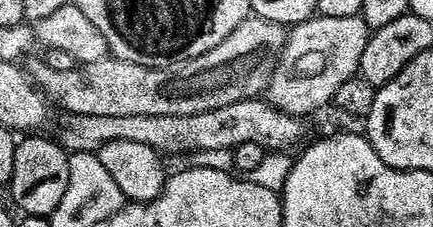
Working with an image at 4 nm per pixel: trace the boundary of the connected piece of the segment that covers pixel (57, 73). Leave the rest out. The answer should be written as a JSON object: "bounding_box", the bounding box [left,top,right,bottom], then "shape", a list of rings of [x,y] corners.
{"bounding_box":[24,16,287,116],"shape":[[[251,16],[232,28],[216,48],[208,48],[208,52],[176,64],[145,66],[107,56],[95,62],[76,64],[67,70],[57,70],[48,68],[41,57],[34,56],[25,63],[24,69],[51,103],[59,102],[63,111],[71,114],[192,116],[224,104],[236,104],[245,98],[259,97],[270,85],[287,33],[287,27]]]}

